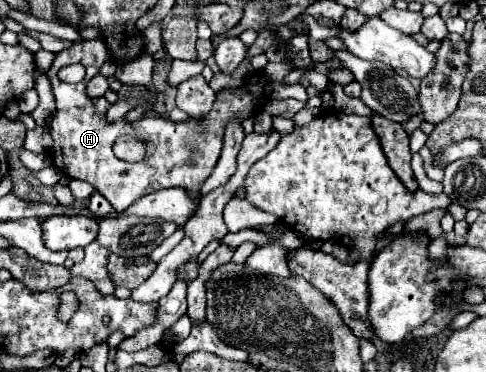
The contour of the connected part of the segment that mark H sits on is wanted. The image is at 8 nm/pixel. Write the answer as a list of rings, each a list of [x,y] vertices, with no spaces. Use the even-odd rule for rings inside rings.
[[[100,38],[74,44],[70,50],[56,54],[52,68],[46,72],[56,100],[56,112],[50,120],[50,134],[54,140],[50,150],[52,150],[52,162],[60,172],[70,176],[72,180],[90,182],[114,206],[116,212],[124,212],[138,198],[162,188],[178,186],[188,192],[200,192],[202,184],[212,174],[220,158],[226,124],[230,120],[244,122],[246,118],[252,118],[266,104],[264,90],[268,82],[260,72],[254,72],[244,86],[220,90],[216,94],[212,110],[200,120],[188,118],[184,122],[174,122],[164,116],[144,116],[136,122],[126,122],[124,118],[108,122],[104,114],[98,114],[94,110],[92,98],[86,94],[88,80],[98,74],[104,62],[106,62],[106,44]],[[76,62],[80,62],[86,68],[86,78],[80,84],[60,82],[56,72],[66,64]],[[124,134],[138,136],[146,142],[148,152],[144,160],[130,164],[114,156],[114,140]]]

